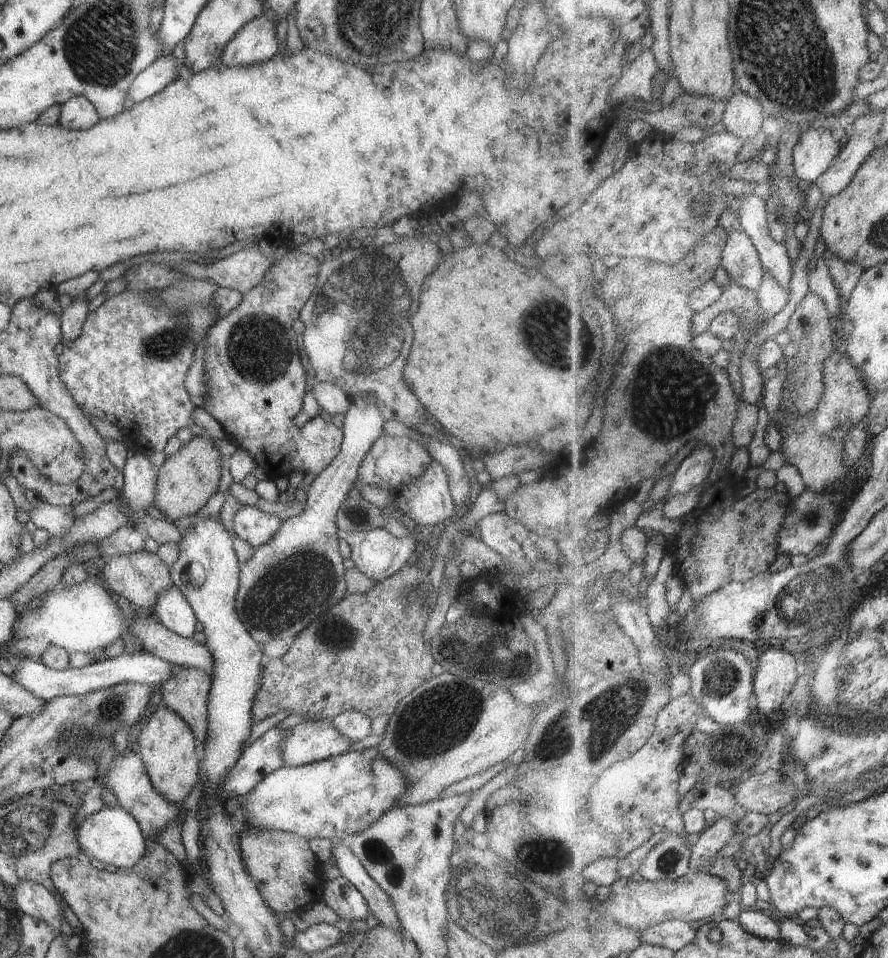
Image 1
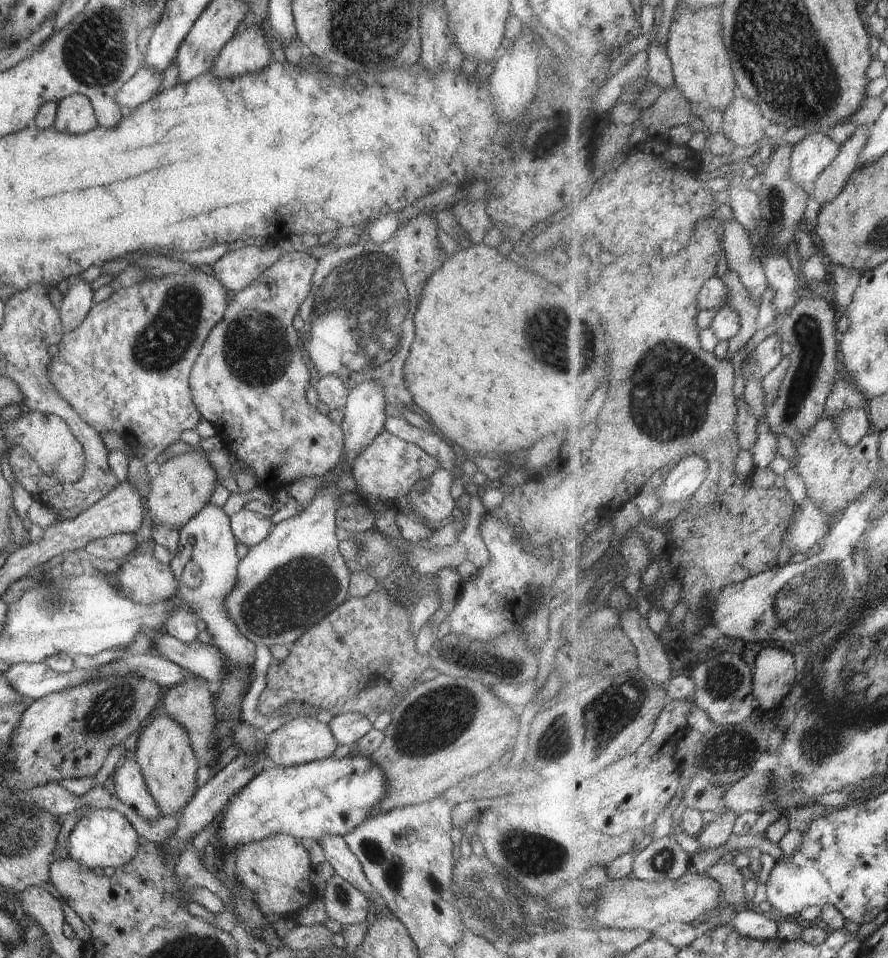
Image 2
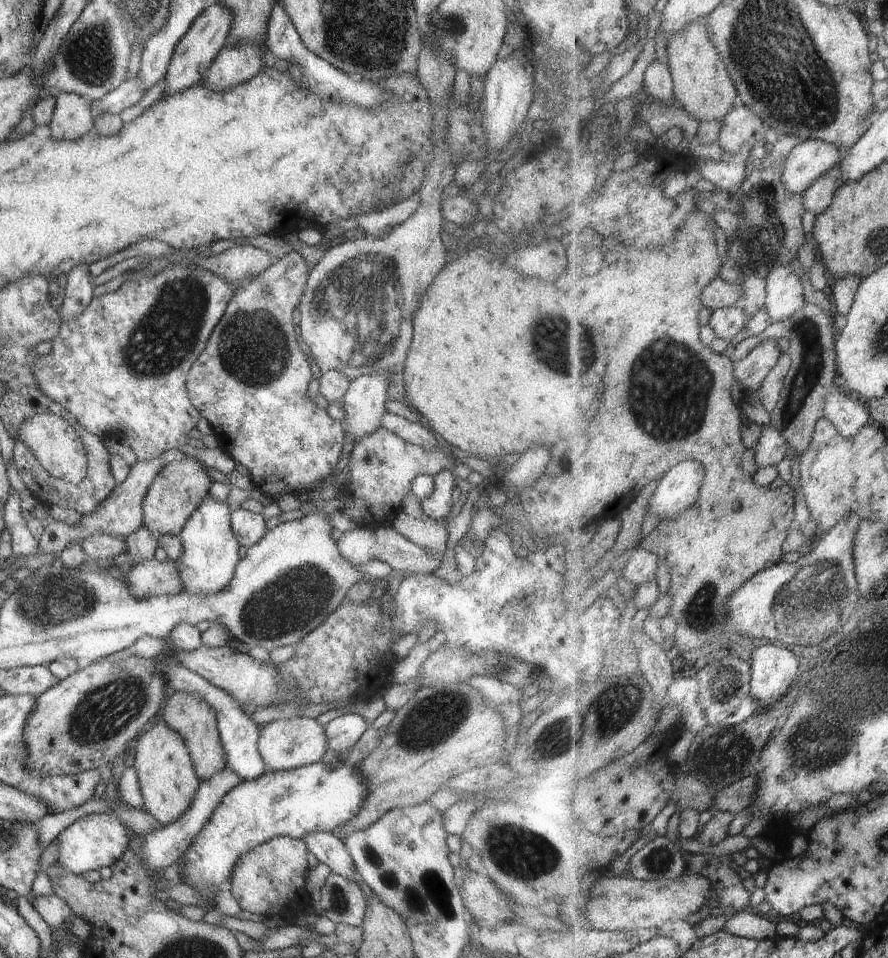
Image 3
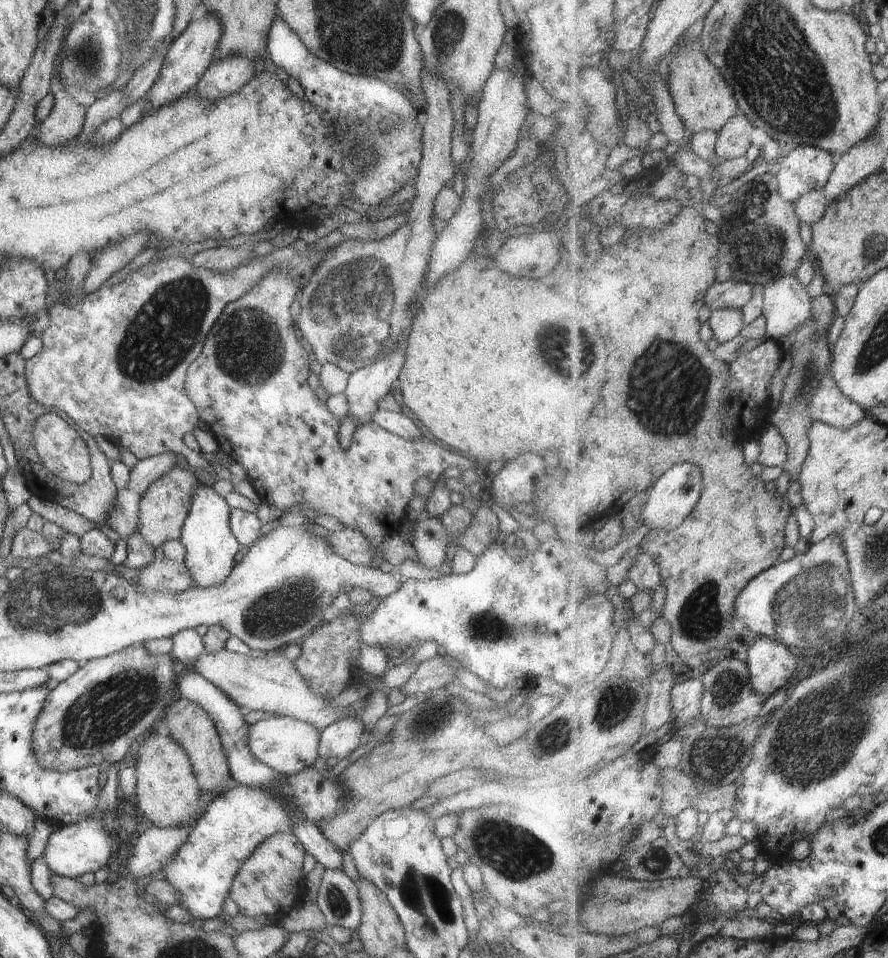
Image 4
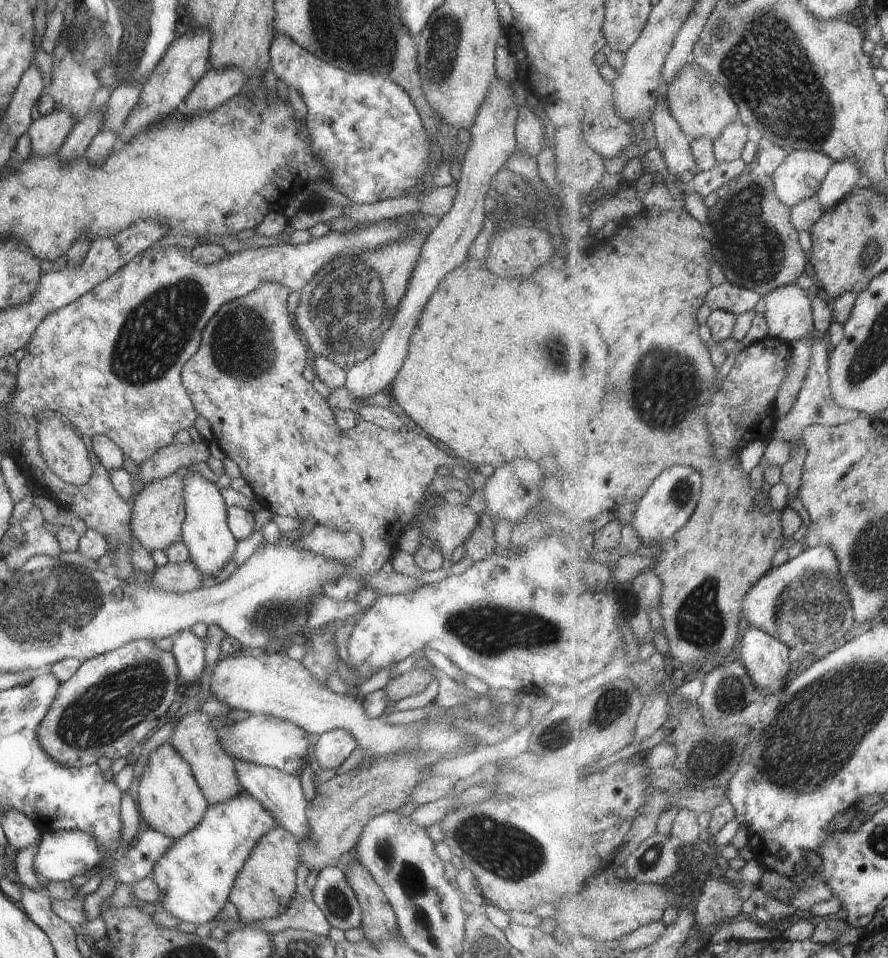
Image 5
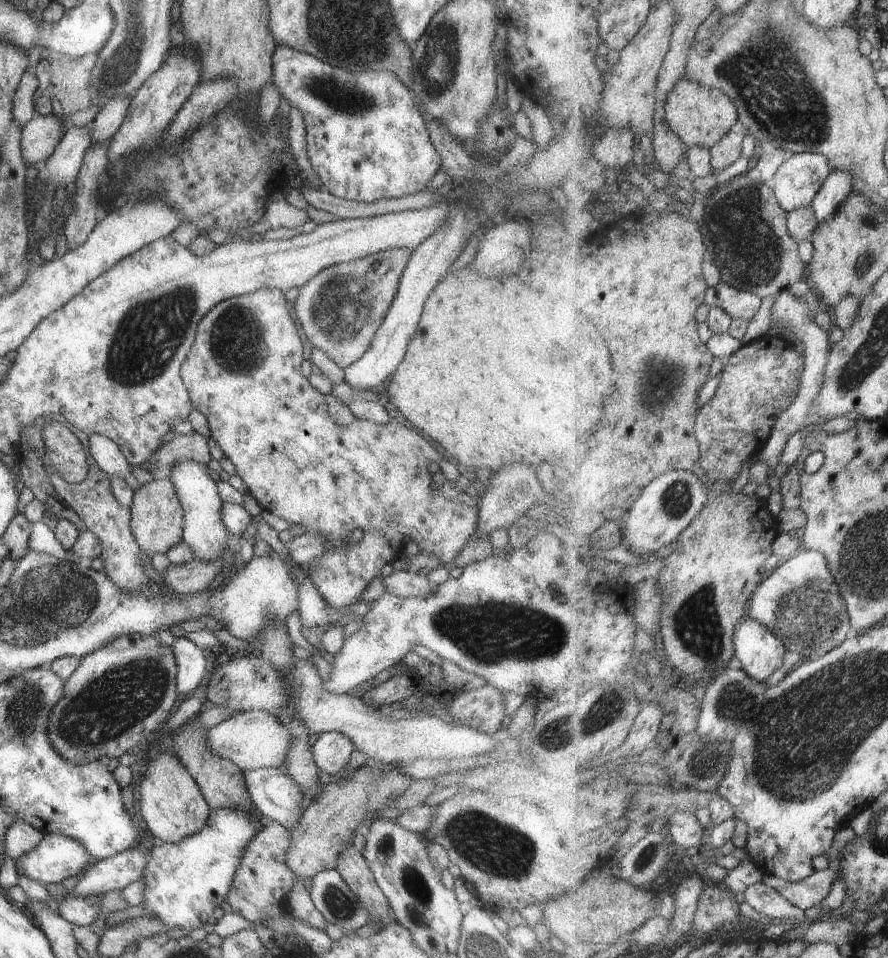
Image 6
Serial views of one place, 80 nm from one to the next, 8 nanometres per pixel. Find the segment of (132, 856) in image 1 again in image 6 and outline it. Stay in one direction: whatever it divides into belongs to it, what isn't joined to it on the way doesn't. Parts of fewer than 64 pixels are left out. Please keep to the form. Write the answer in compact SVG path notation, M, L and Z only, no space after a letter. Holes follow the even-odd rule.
M45 834L29 852L21 854L14 862L17 876L25 876L43 884L56 884L68 877L77 877L91 860L85 848L59 834Z

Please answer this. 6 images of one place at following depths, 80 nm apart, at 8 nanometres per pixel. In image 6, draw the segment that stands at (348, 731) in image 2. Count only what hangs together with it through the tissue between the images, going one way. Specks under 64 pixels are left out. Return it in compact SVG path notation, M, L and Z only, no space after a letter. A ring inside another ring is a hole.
M335 731L322 733L311 747L313 762L317 769L328 775L342 771L354 750L351 740Z

